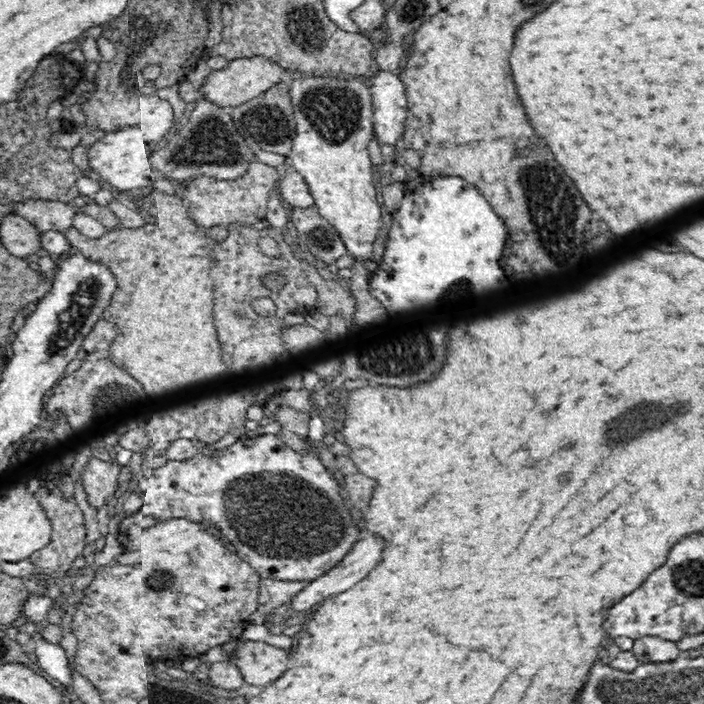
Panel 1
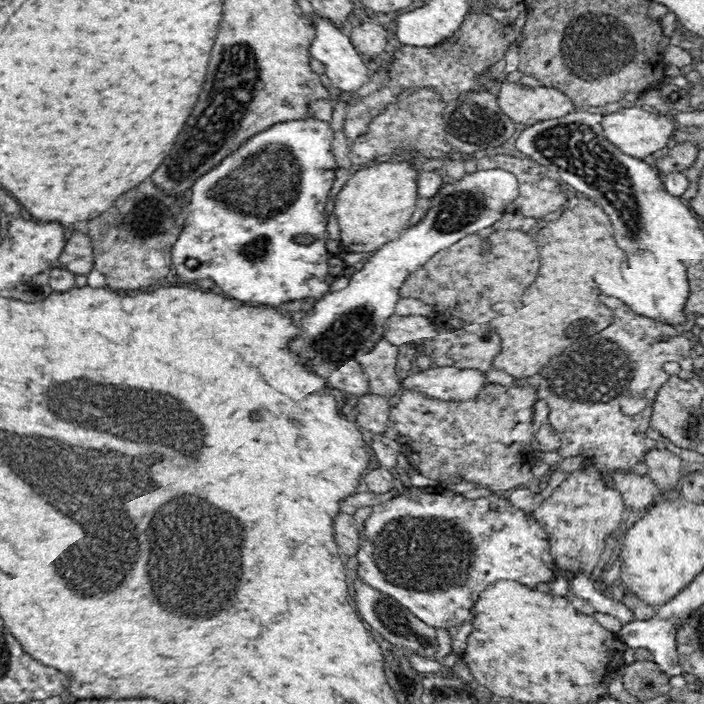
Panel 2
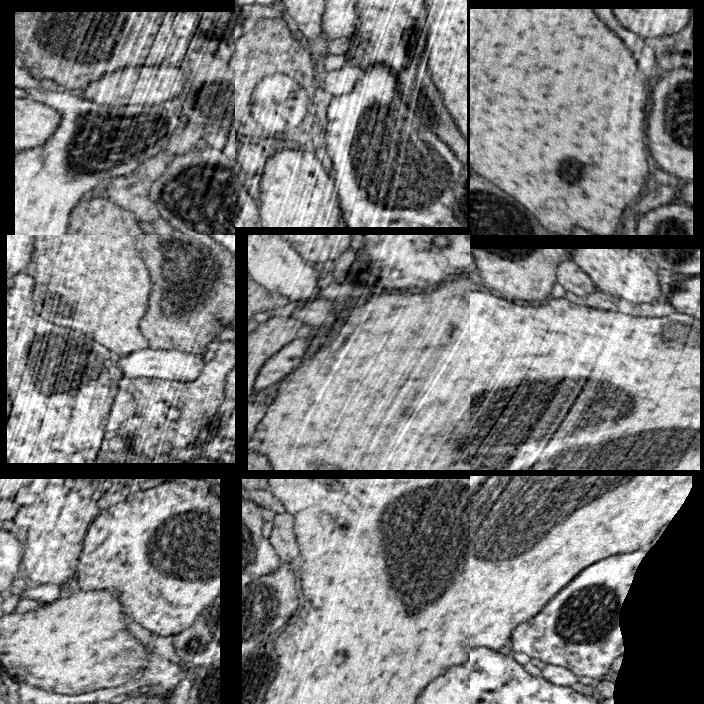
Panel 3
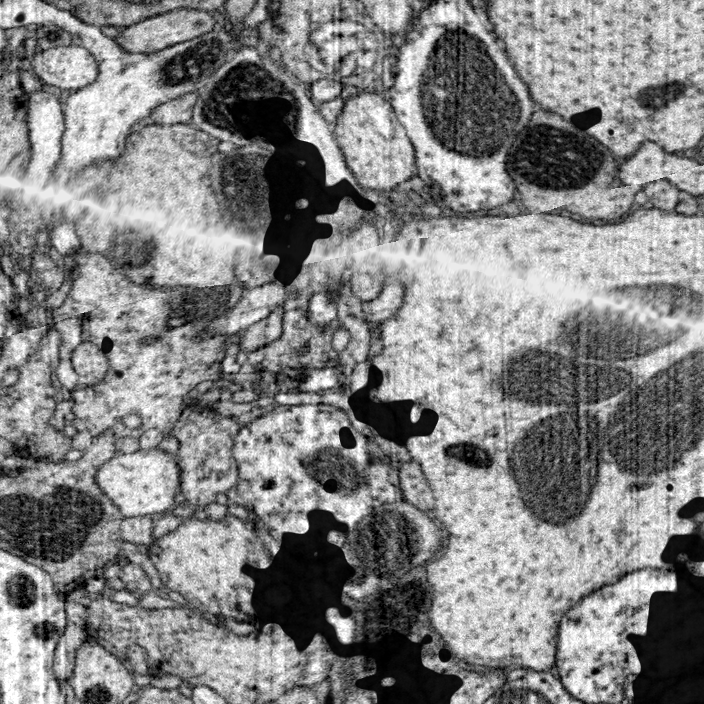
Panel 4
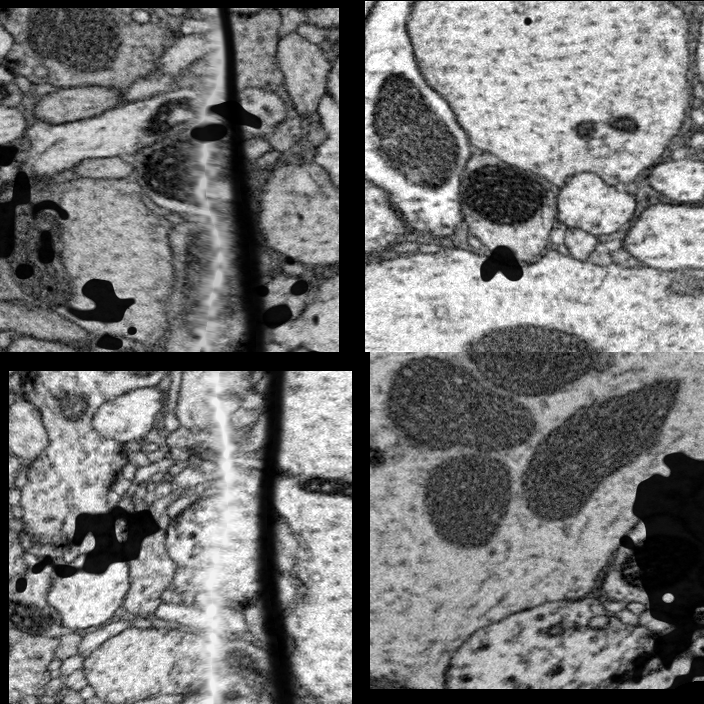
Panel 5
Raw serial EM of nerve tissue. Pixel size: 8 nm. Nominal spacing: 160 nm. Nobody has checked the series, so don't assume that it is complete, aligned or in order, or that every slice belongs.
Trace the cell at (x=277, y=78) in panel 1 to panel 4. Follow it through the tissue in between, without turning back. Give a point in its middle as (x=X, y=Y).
(x=175, y=27)

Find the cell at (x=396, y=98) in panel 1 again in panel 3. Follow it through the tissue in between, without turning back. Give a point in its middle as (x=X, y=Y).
(x=340, y=18)

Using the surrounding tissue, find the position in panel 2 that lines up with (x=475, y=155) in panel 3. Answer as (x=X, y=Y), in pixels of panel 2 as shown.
(x=164, y=155)

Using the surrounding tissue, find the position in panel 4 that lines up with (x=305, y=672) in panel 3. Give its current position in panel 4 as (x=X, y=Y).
(x=457, y=600)

